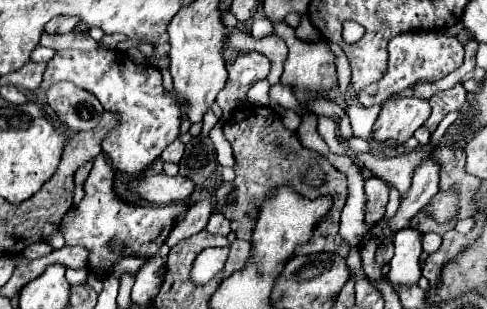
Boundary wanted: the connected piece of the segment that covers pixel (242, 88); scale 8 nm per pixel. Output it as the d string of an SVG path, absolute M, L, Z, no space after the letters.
M250 51L240 55L232 65L228 65L228 81L226 87L218 95L218 105L224 111L224 115L230 115L234 107L248 103L248 89L260 81L266 79L270 71L270 61L266 55Z

